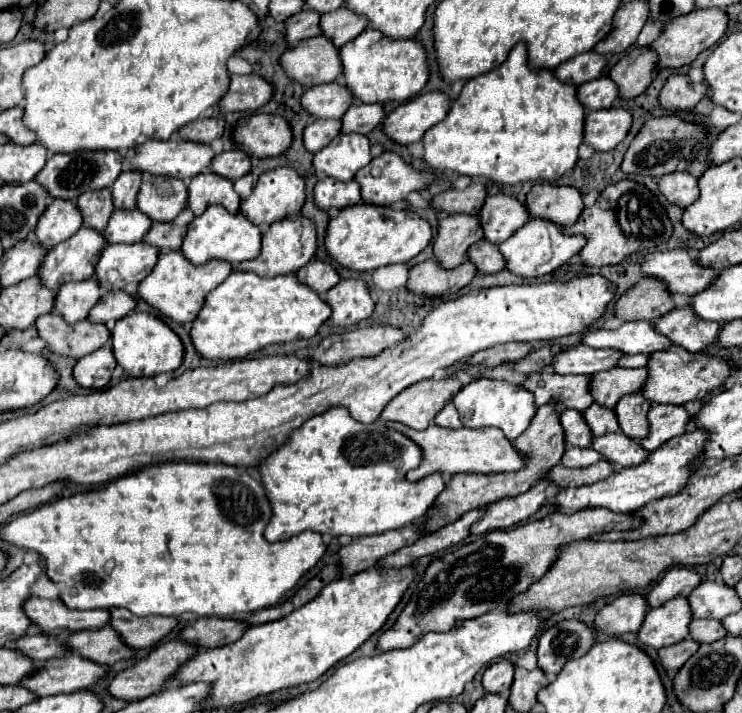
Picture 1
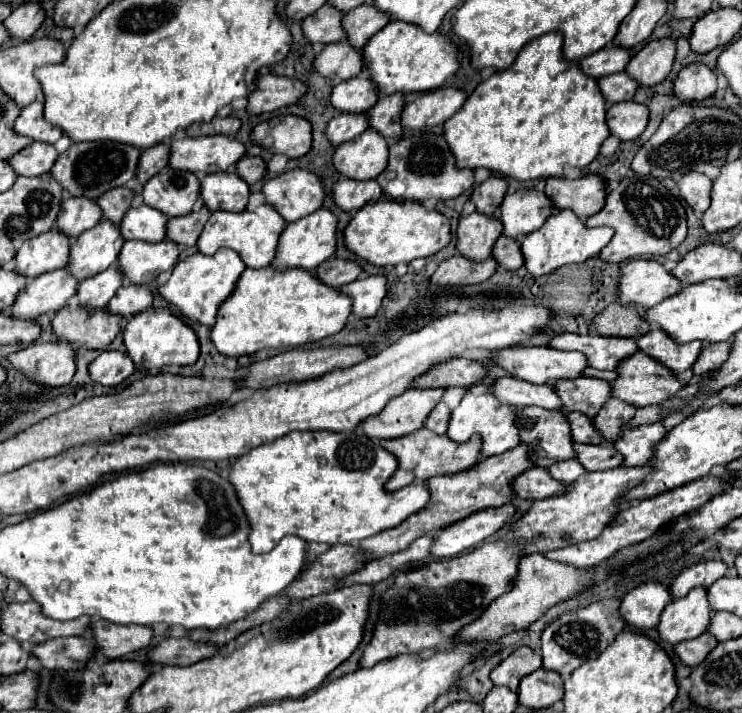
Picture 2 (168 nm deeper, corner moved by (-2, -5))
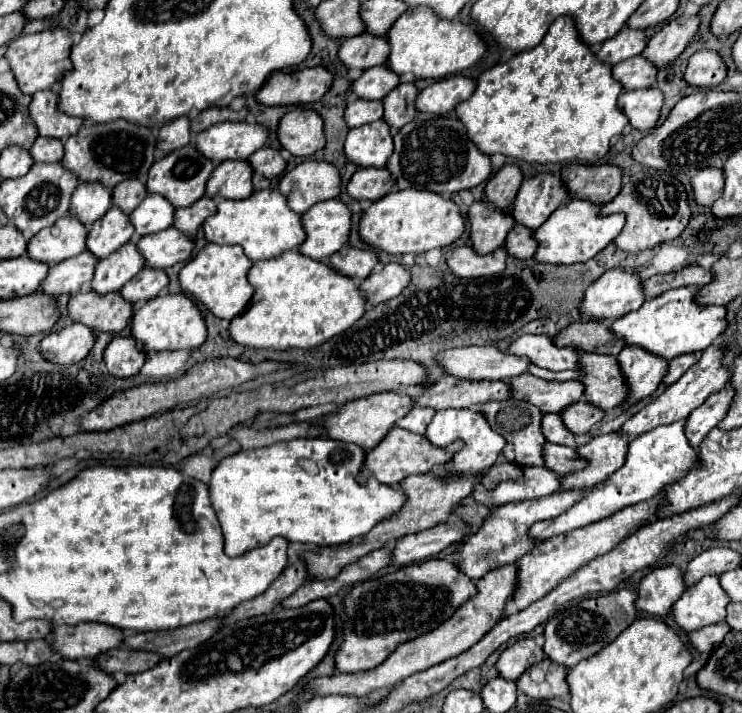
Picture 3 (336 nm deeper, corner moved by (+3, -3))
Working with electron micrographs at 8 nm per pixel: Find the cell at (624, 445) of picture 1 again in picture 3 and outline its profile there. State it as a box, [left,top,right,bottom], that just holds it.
[543,443,581,475]

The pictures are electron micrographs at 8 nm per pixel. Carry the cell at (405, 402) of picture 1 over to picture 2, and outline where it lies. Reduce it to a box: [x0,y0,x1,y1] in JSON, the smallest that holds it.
[360,387,444,439]

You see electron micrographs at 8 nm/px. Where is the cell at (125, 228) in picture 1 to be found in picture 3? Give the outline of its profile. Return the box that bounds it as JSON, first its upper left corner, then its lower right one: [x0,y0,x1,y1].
[129,193,175,235]

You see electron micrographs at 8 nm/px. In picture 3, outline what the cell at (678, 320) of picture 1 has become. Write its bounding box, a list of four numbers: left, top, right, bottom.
[617,347,667,409]

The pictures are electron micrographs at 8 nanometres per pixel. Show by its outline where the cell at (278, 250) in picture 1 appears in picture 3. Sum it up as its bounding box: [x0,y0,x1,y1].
[299,199,351,261]

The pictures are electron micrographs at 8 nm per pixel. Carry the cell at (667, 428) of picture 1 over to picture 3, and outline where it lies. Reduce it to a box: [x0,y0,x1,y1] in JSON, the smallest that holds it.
[559,433,629,491]

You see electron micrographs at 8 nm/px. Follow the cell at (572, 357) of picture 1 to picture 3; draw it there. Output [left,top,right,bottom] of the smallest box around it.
[435,347,529,381]

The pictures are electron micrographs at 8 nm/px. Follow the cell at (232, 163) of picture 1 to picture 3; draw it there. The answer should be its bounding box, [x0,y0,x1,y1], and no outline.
[249,147,287,179]

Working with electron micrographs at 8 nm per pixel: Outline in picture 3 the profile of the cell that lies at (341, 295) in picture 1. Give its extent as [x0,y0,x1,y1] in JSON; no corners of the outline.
[359,263,409,305]

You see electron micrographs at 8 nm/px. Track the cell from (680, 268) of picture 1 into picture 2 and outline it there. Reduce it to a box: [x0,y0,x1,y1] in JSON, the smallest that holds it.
[620,259,682,309]

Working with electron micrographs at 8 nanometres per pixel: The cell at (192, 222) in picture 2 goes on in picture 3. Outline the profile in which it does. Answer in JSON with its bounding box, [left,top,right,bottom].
[175,197,217,235]

